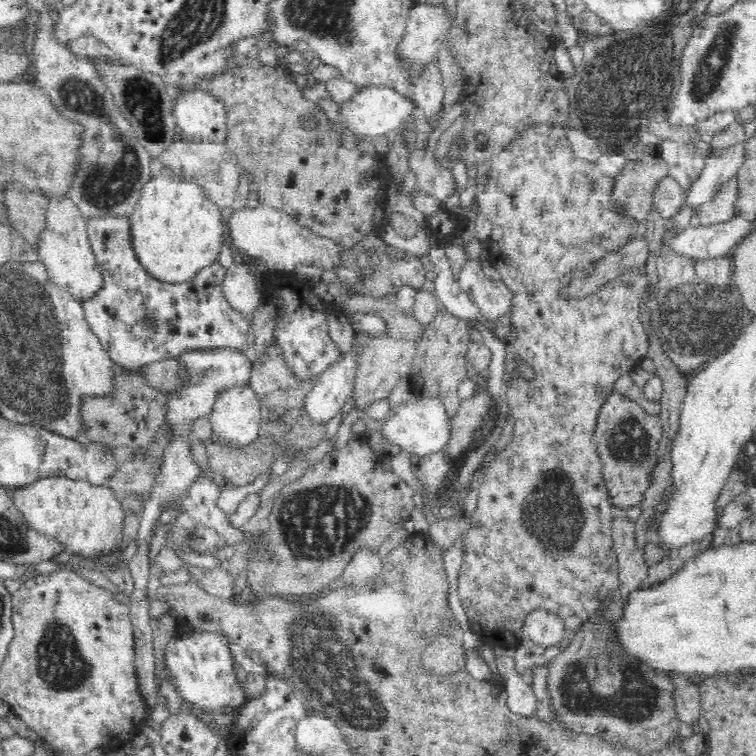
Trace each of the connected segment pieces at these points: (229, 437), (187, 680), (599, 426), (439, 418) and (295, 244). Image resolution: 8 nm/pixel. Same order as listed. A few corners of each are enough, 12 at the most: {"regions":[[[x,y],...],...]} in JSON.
{"regions":[[[248,384],[218,396],[209,415],[228,446],[260,431],[261,402]],[[182,628],[165,646],[171,684],[194,710],[245,700],[225,636]],[[615,390],[593,439],[613,506],[639,504],[662,420]],[[438,398],[394,408],[384,434],[428,456],[452,440],[452,419]],[[234,210],[229,239],[279,272],[344,268],[344,245],[291,211]]]}

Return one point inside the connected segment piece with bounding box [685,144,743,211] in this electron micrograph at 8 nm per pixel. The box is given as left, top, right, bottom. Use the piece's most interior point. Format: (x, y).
(718, 168)

